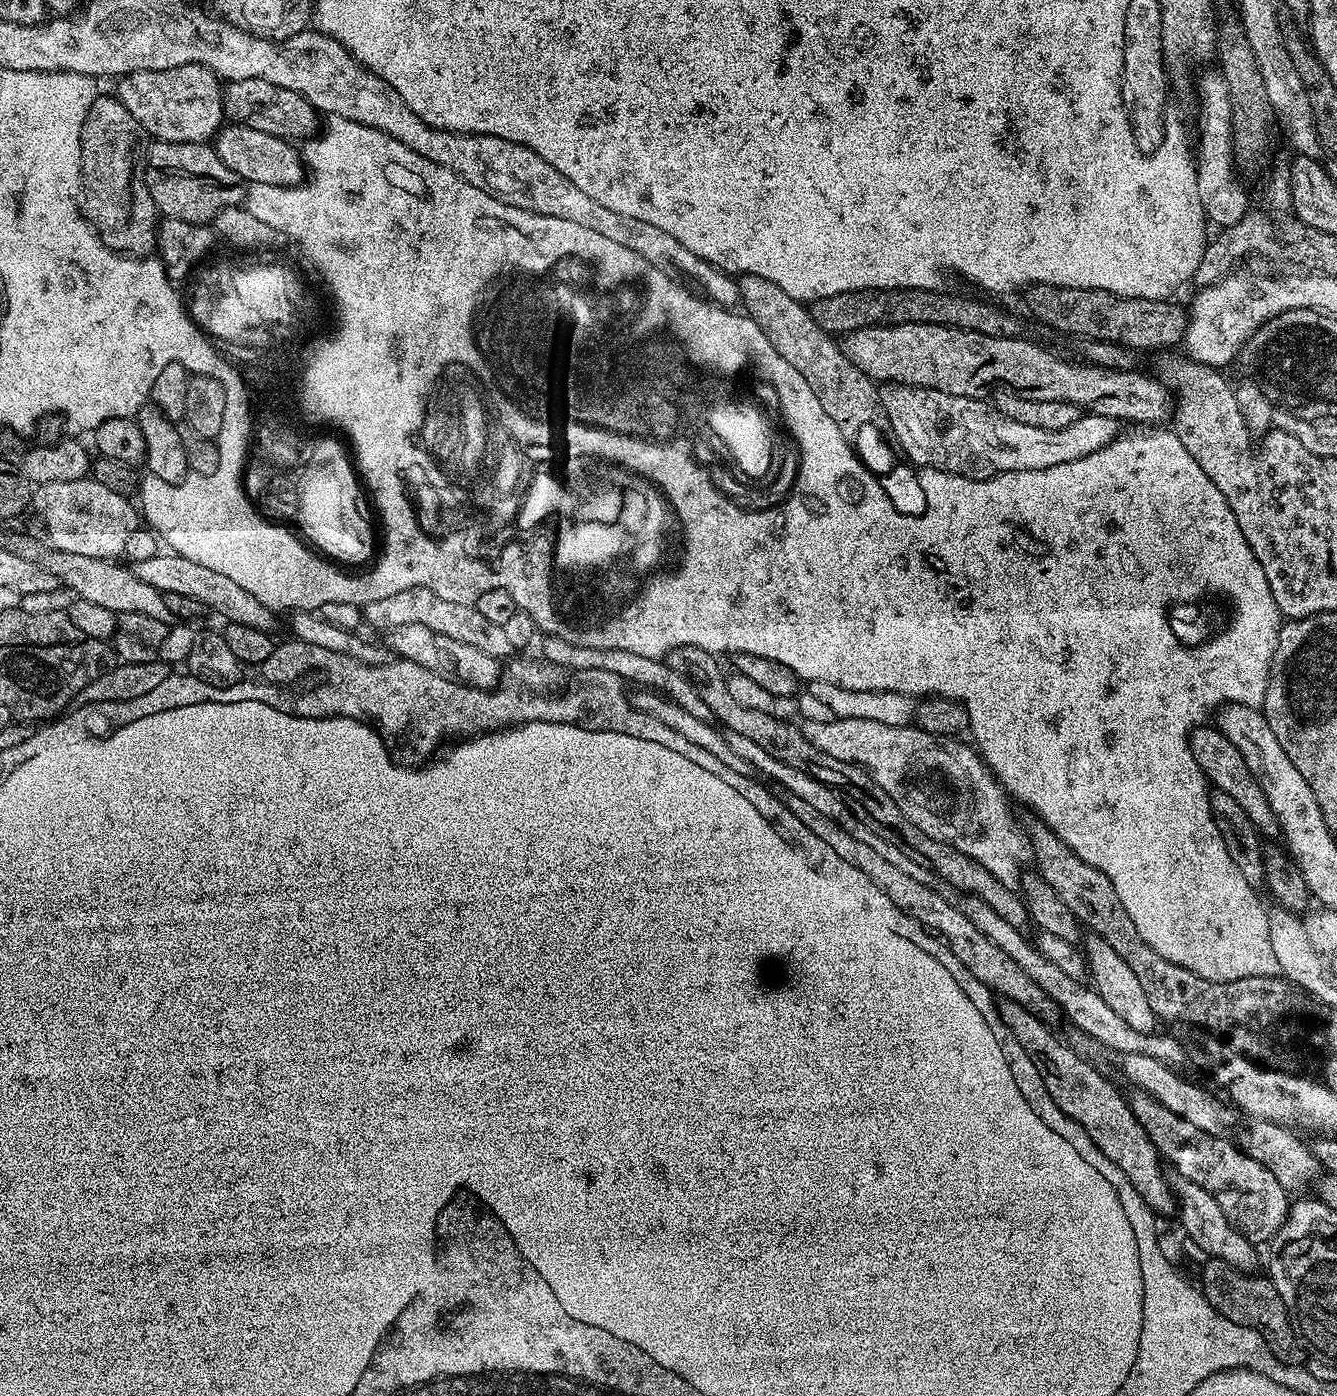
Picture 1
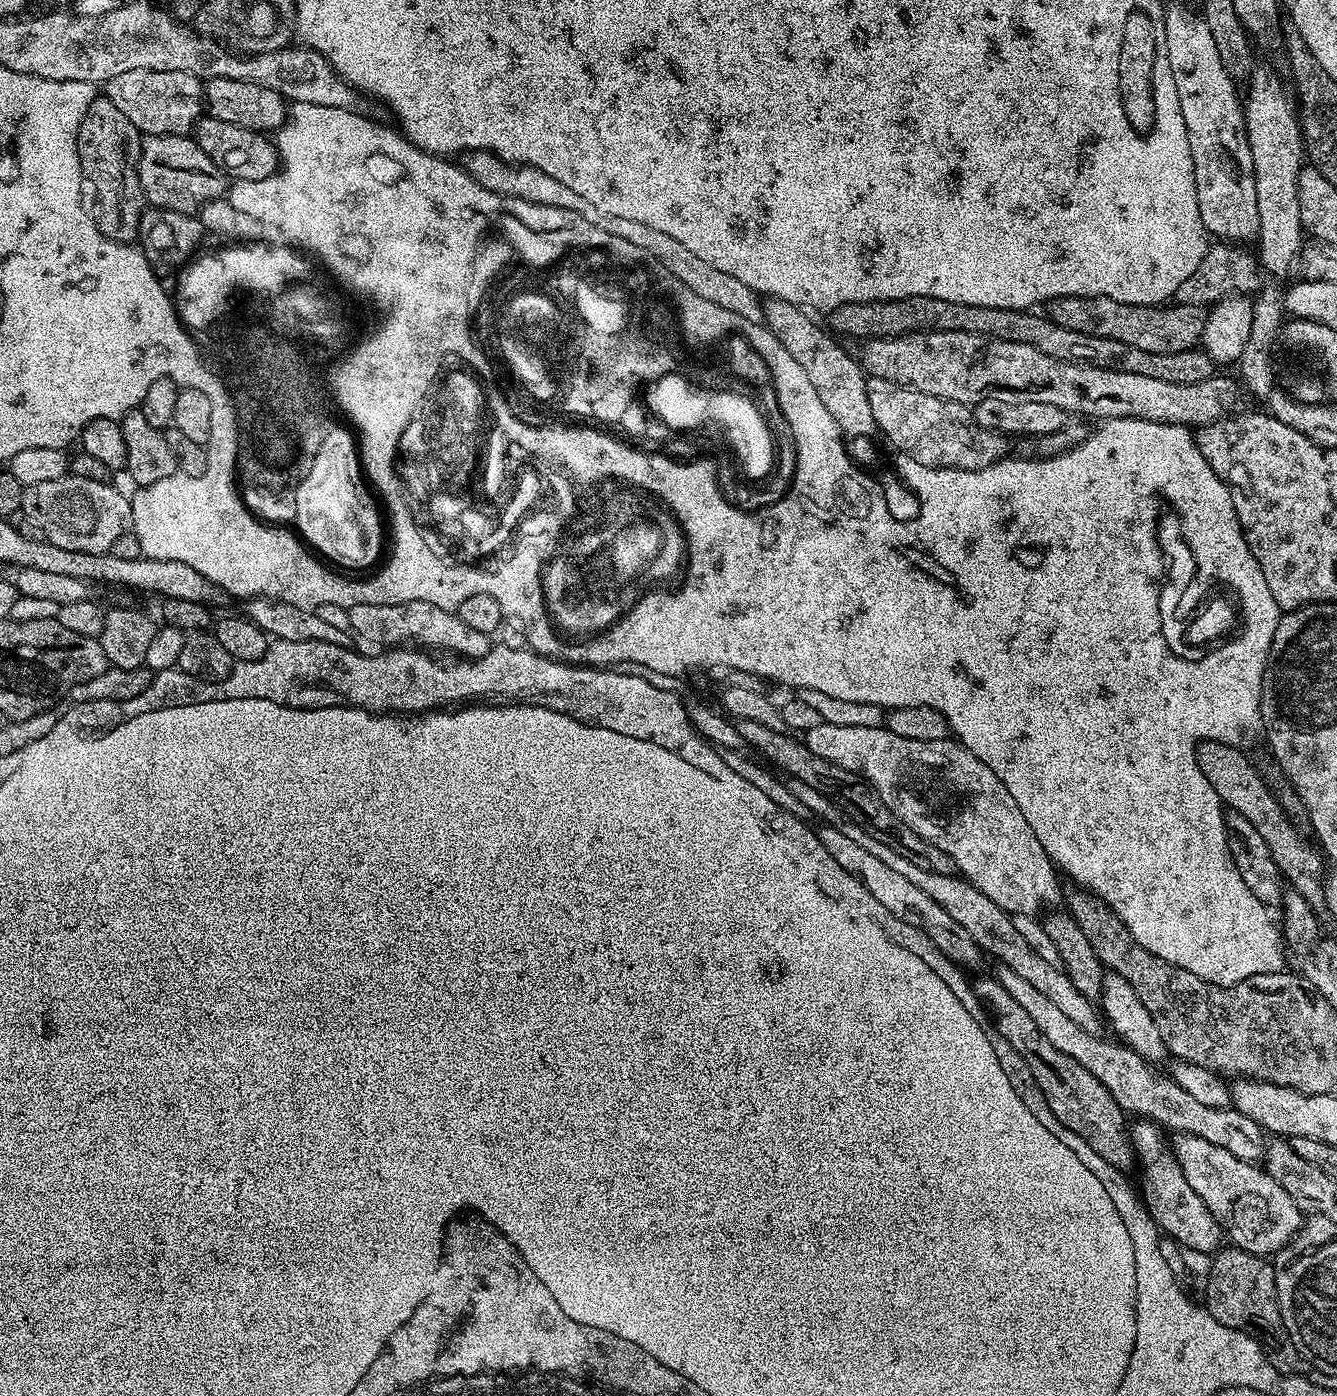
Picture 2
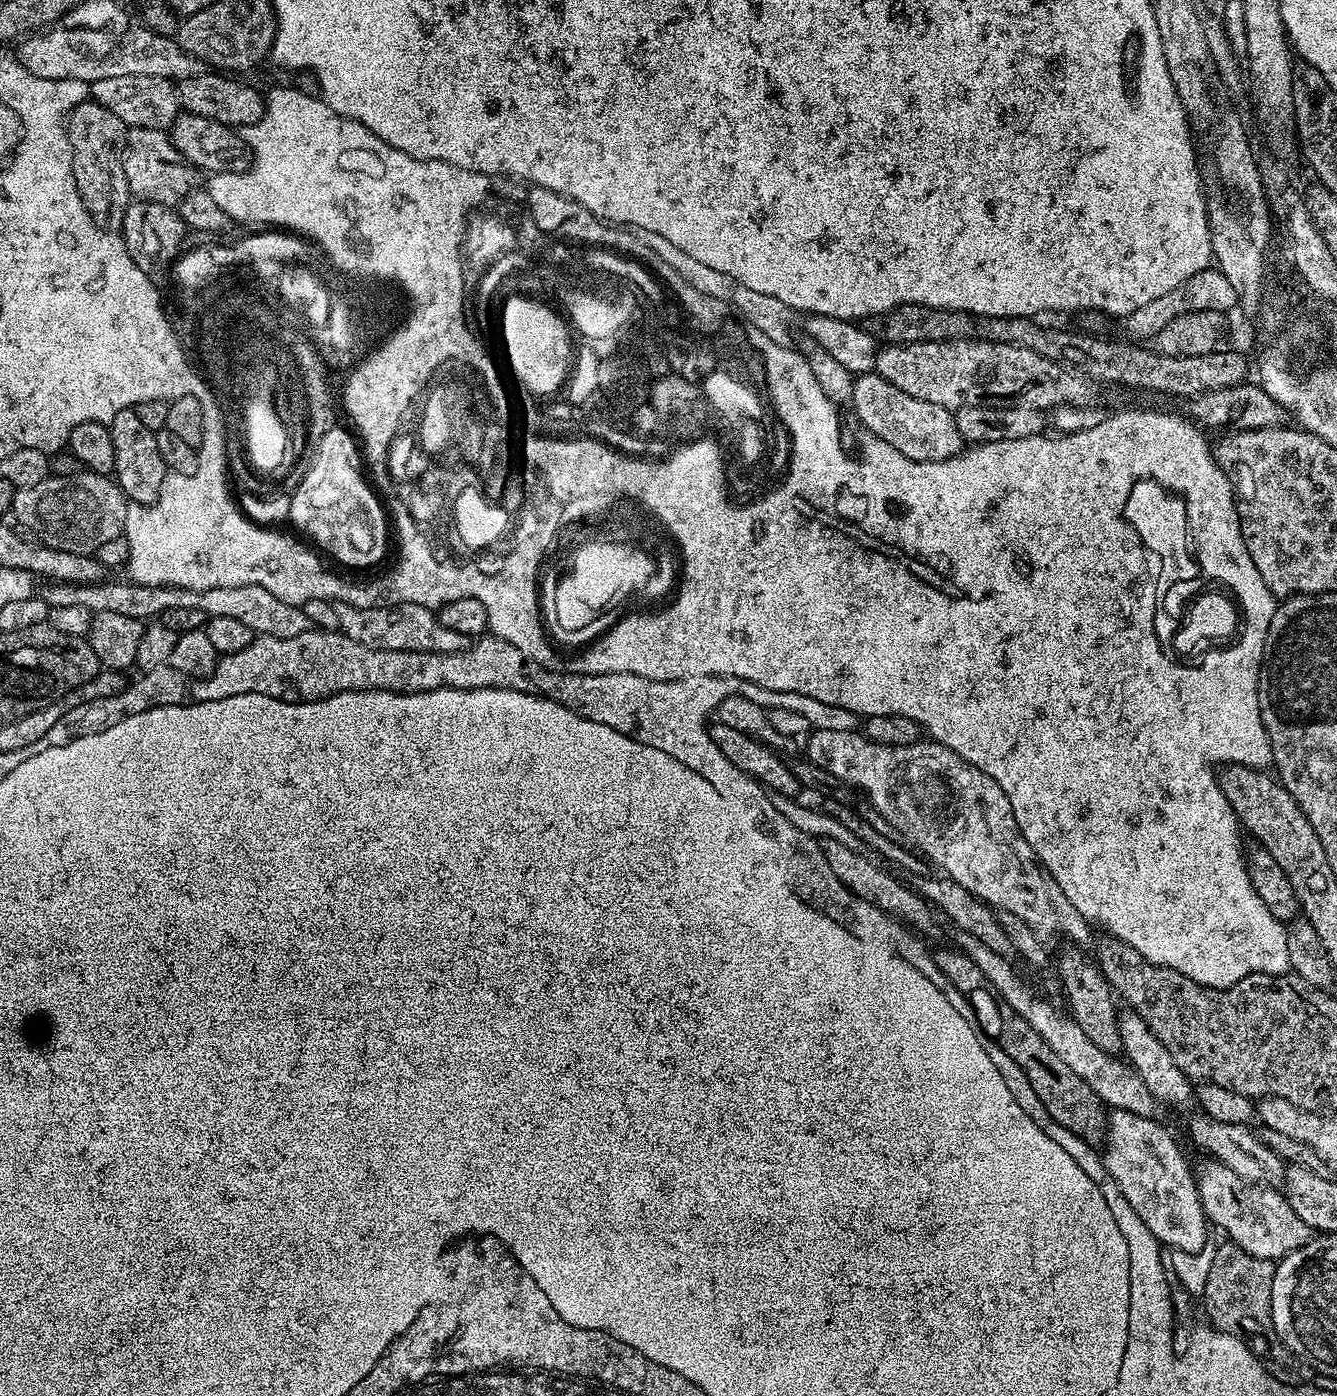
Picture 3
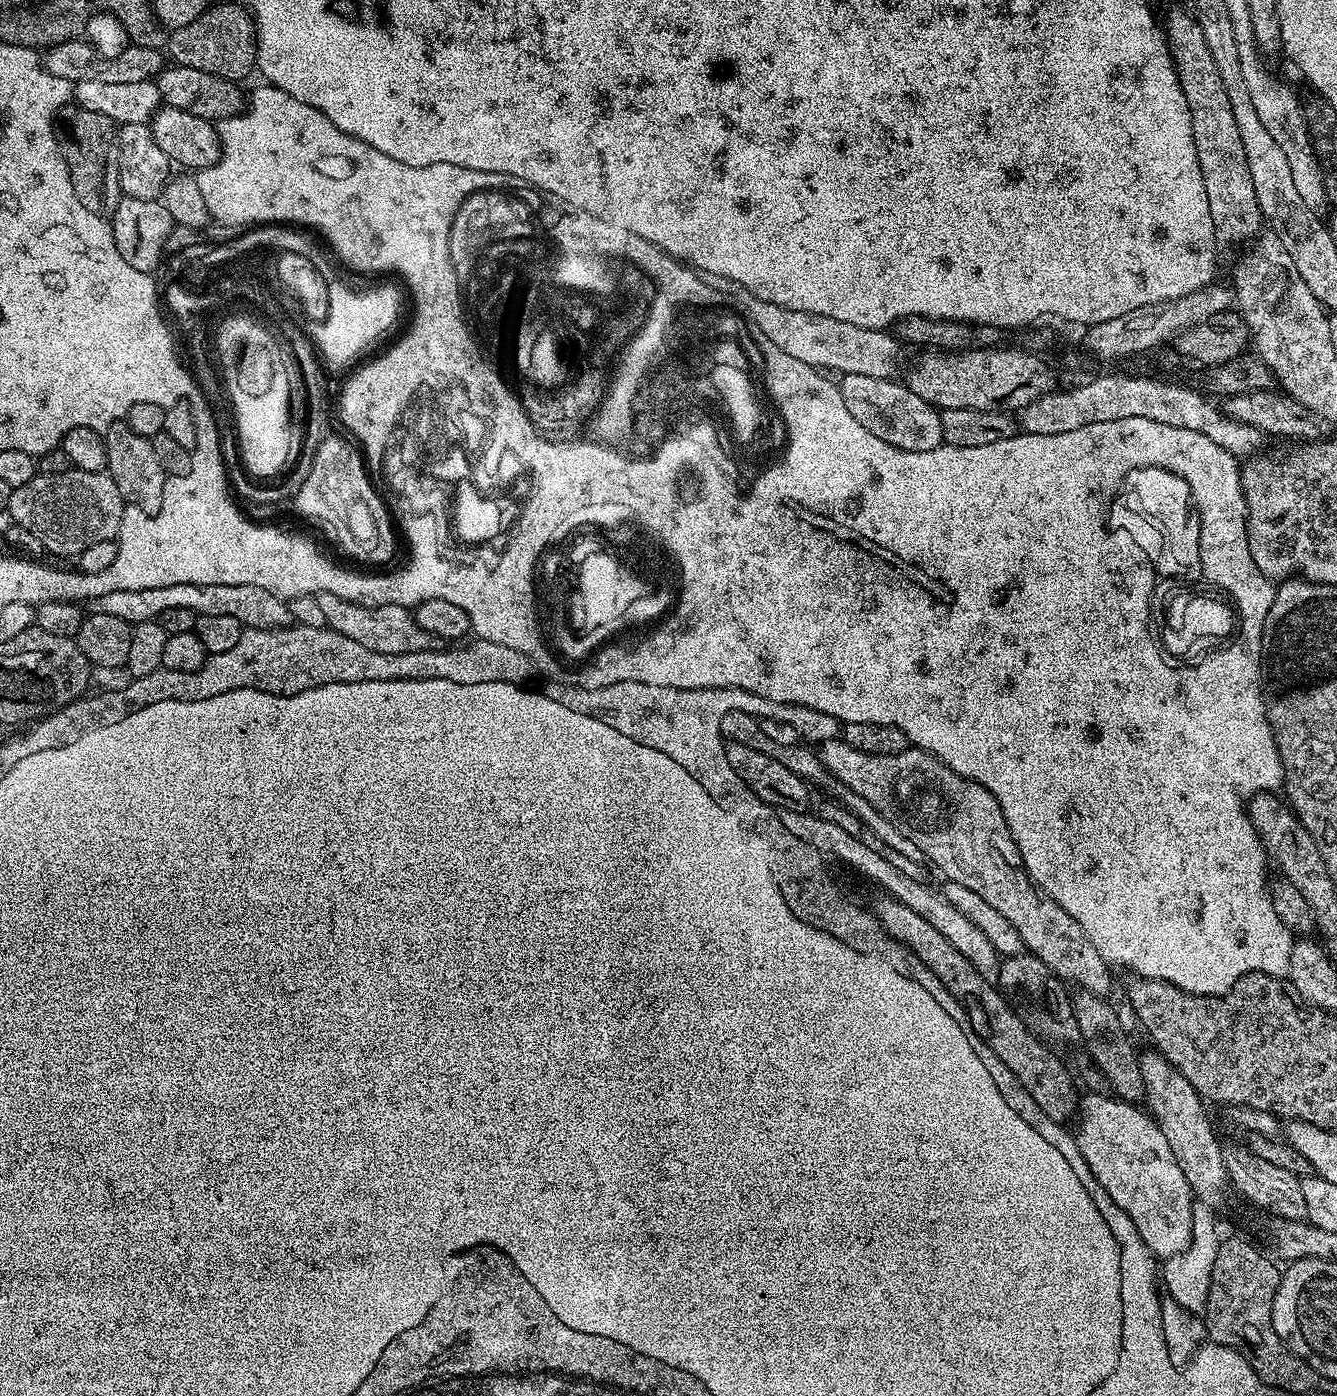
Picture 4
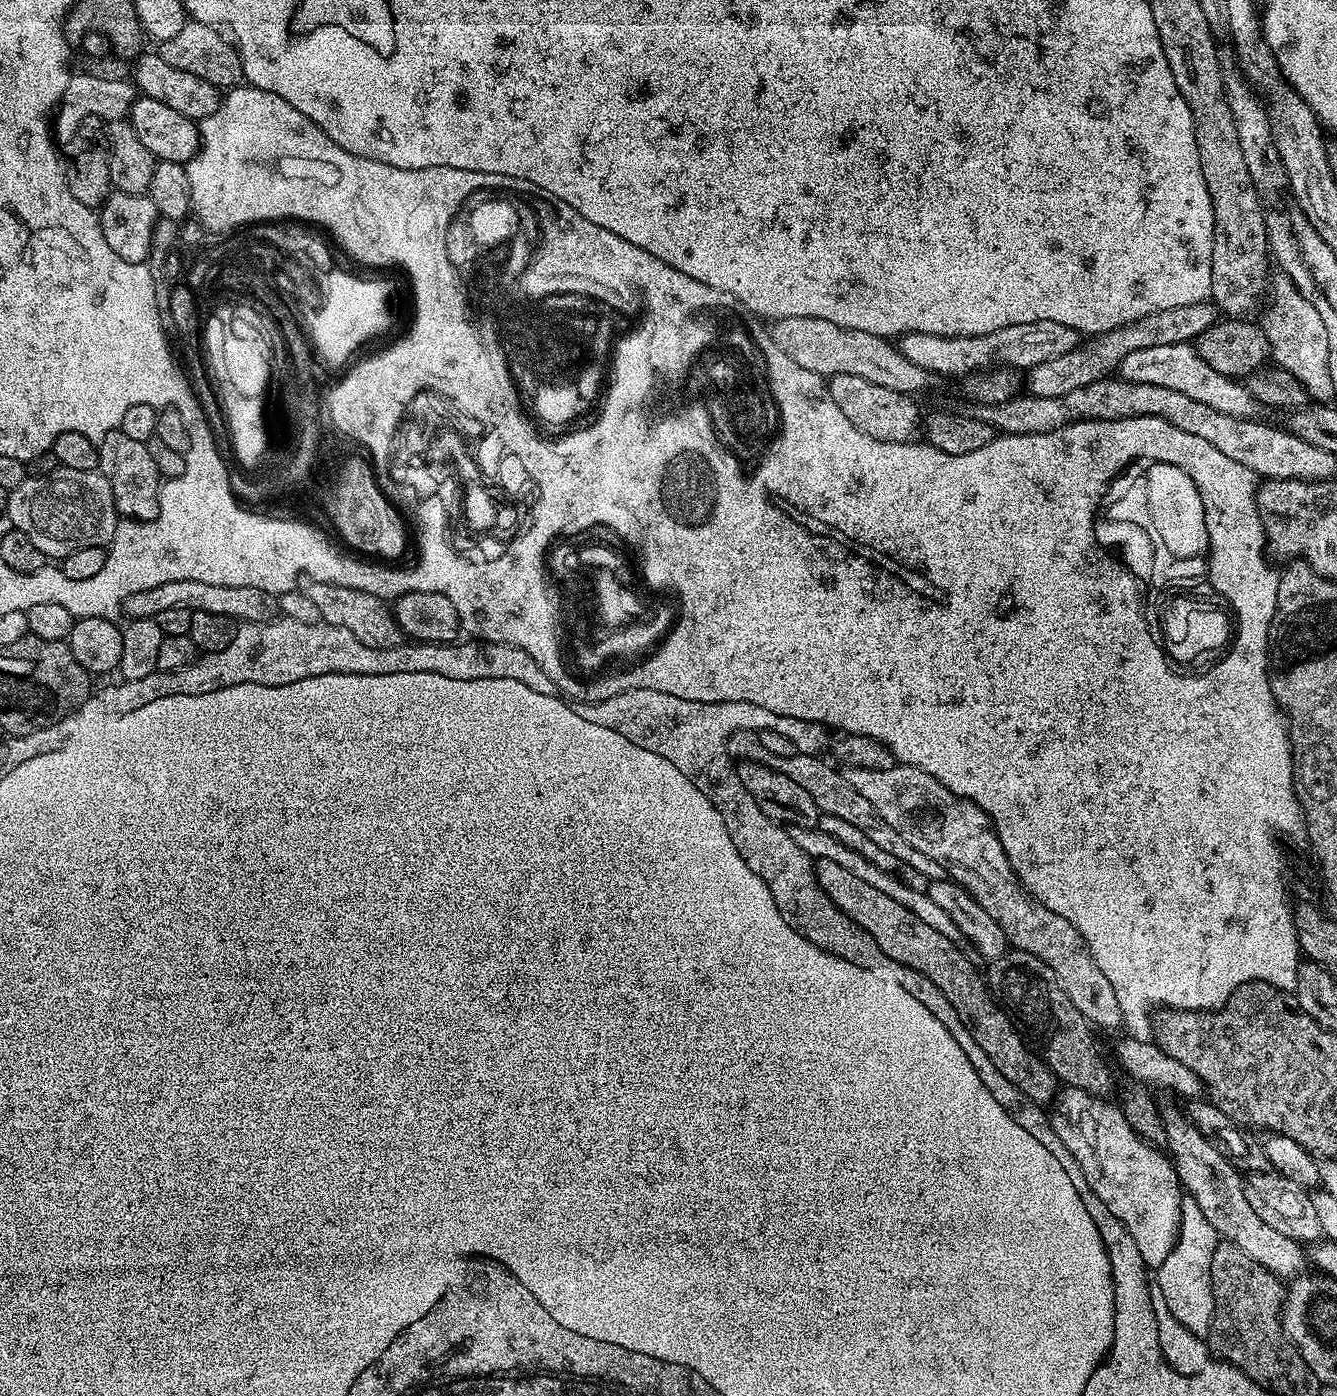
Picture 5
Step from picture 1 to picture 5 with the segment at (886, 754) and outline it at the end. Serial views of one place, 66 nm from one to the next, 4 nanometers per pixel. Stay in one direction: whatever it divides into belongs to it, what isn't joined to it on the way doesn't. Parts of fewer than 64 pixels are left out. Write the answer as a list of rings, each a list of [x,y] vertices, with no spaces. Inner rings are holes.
[[[899,762],[893,763],[890,768],[880,770],[848,768],[846,775],[850,786],[854,786],[854,790],[858,790],[858,794],[862,794],[862,798],[866,798],[866,802],[870,802],[874,810],[878,810],[881,818],[890,822],[890,826],[894,826],[894,830],[898,830],[898,834],[902,834],[902,838],[906,838],[906,842],[914,846],[914,850],[922,850],[922,854],[934,858],[934,862],[938,862],[938,866],[942,866],[951,879],[963,886],[980,903],[982,910],[986,910],[990,918],[998,922],[998,926],[1006,934],[1009,945],[1015,951],[1034,954],[1034,958],[1042,958],[1042,962],[1046,962],[1046,966],[1054,970],[1070,1002],[1078,1006],[1078,1010],[1088,1019],[1089,1024],[1097,1029],[1119,1029],[1123,1025],[1124,1015],[1118,1006],[1118,998],[1114,998],[1114,986],[1110,986],[1106,974],[1098,970],[1098,962],[1094,962],[1088,943],[1074,926],[1070,926],[1070,922],[1066,922],[1066,918],[1039,904],[1020,884],[1015,870],[1006,858],[1006,850],[998,838],[995,826],[992,825],[992,819],[973,800],[955,796],[949,788],[942,786],[942,782],[938,782],[938,778],[926,774],[921,768]]]

